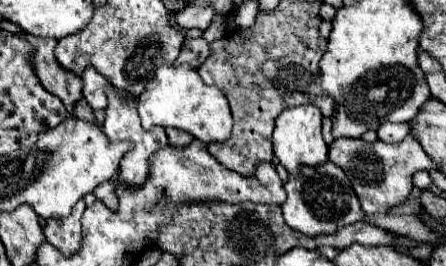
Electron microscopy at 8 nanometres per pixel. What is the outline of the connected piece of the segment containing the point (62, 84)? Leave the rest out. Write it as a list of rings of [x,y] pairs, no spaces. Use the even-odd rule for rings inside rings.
[[[16,34],[16,36],[20,36],[20,38],[32,42],[36,48],[40,48],[40,50],[36,50],[36,52],[30,56],[30,64],[32,64],[36,76],[40,78],[40,84],[42,84],[50,94],[58,96],[58,98],[64,102],[68,114],[72,114],[74,102],[82,98],[82,82],[80,82],[80,78],[78,78],[72,70],[66,70],[66,68],[62,68],[62,66],[58,64],[58,60],[56,60],[56,56],[54,56],[56,40],[52,40],[52,38],[42,40],[42,38],[40,38],[40,42],[38,42],[36,38],[26,36],[26,34]]]

